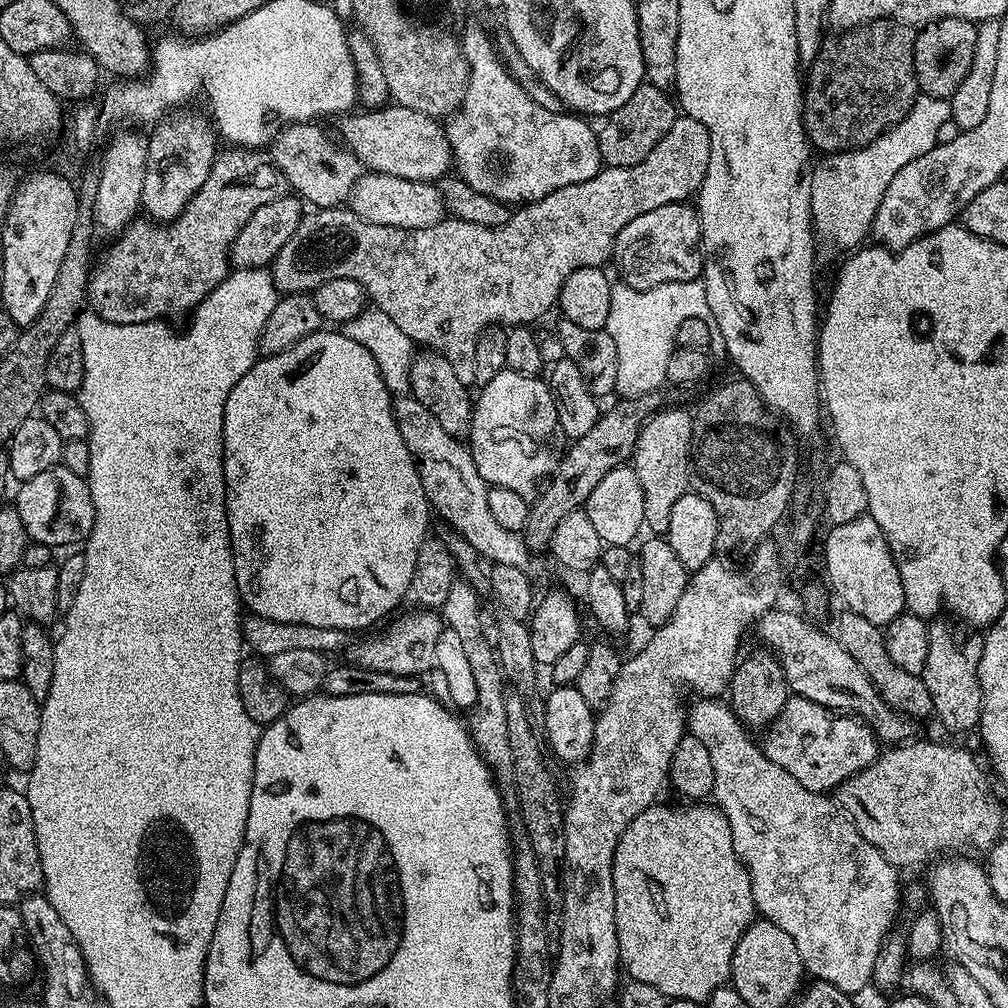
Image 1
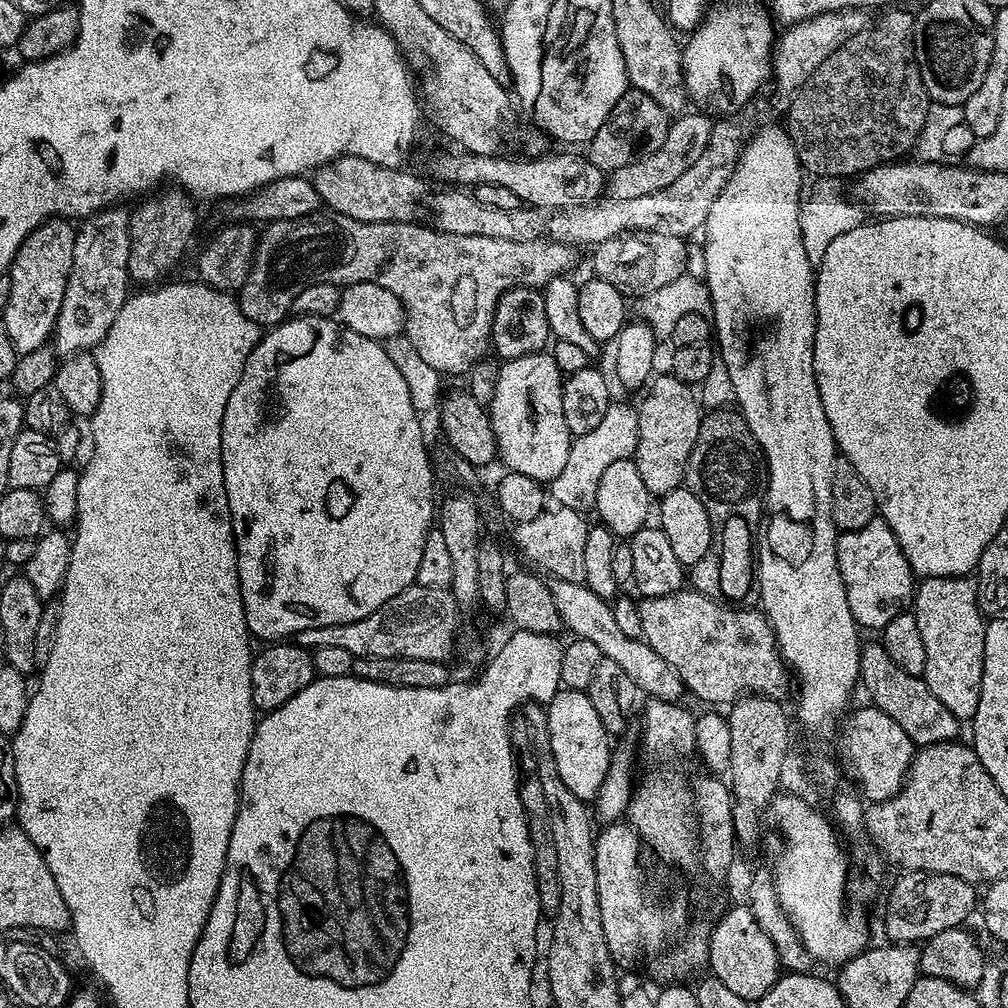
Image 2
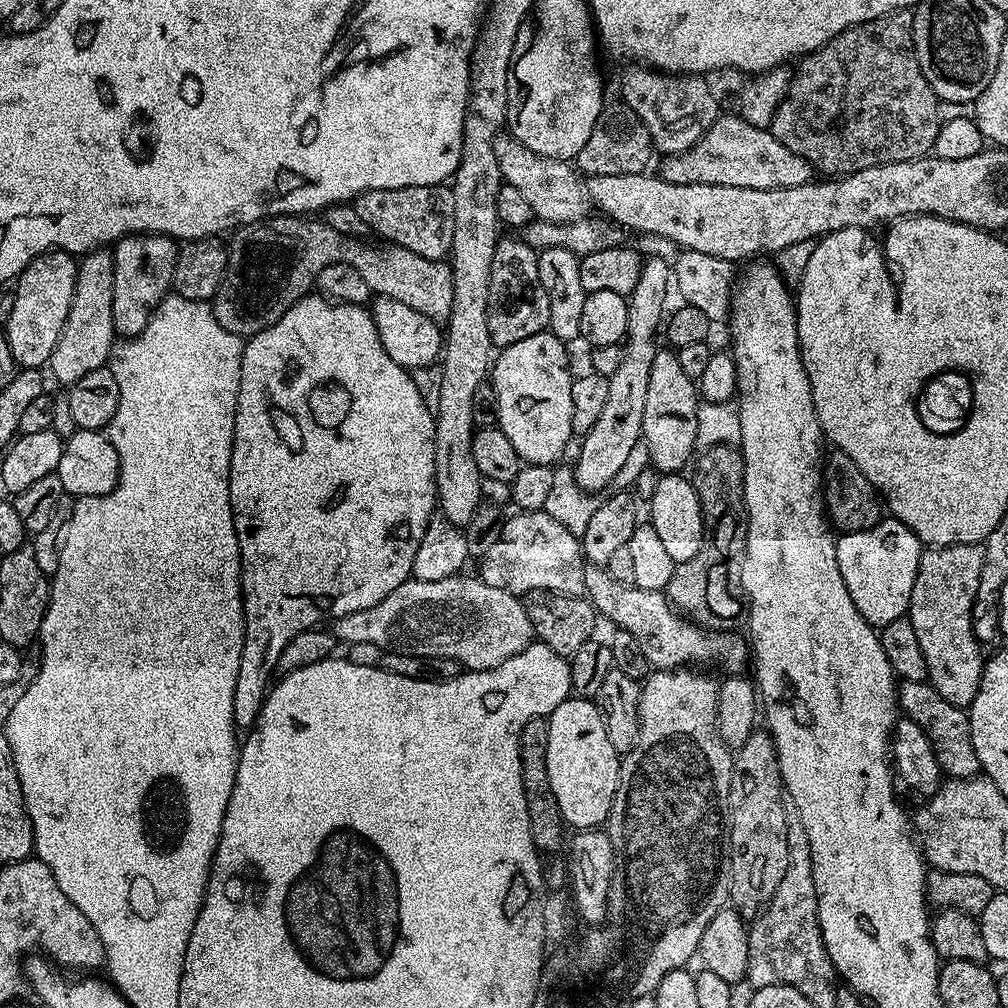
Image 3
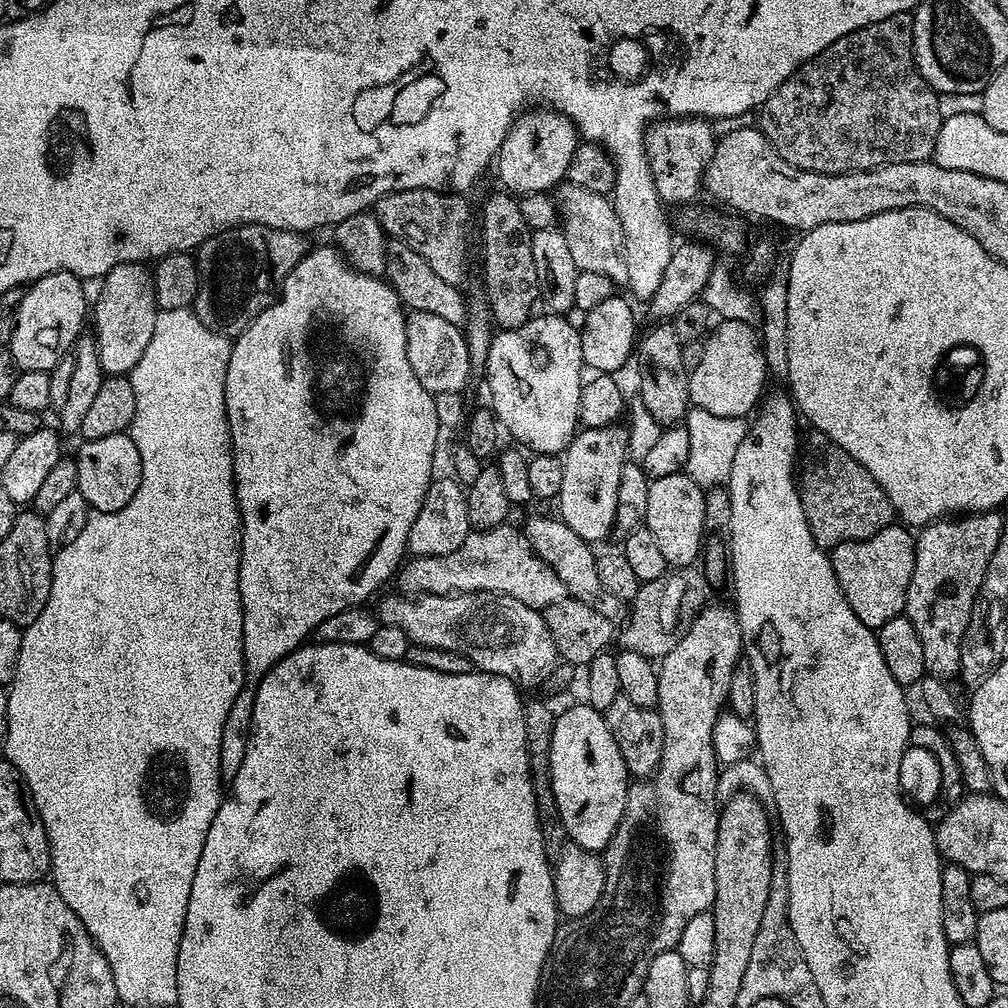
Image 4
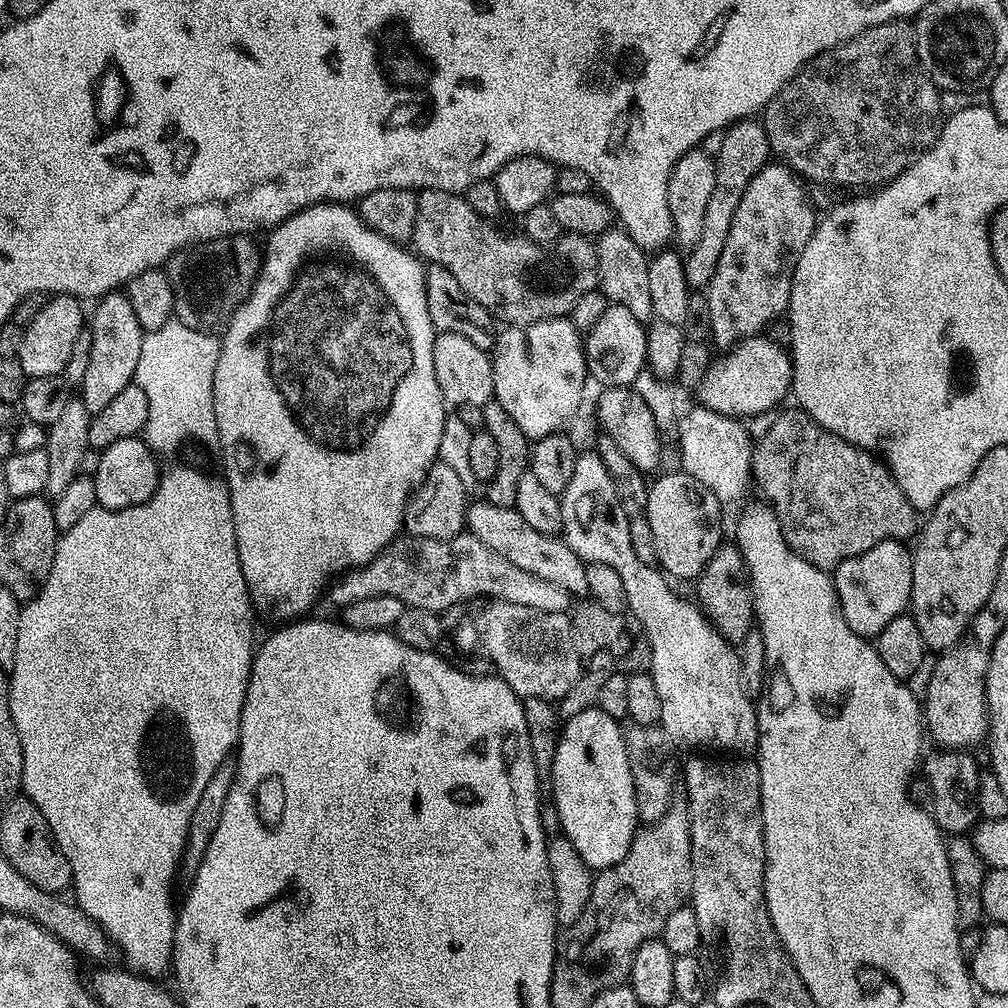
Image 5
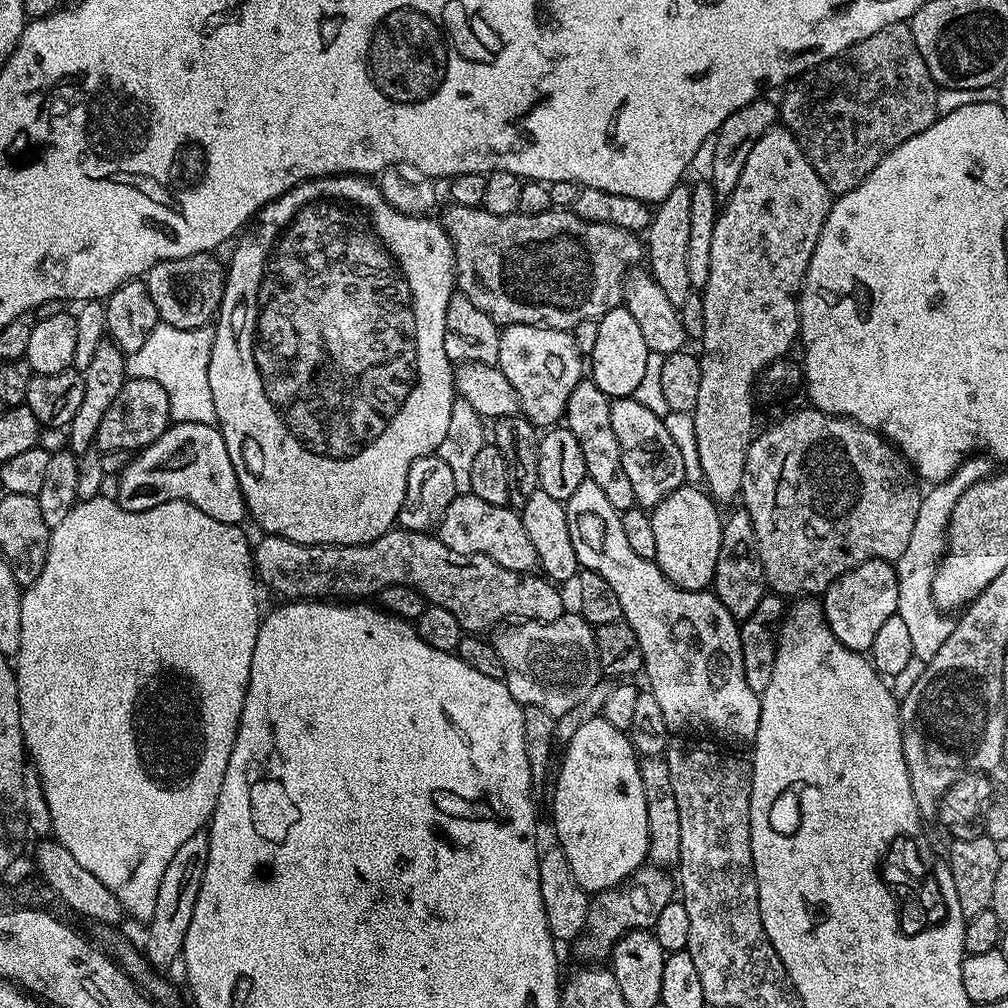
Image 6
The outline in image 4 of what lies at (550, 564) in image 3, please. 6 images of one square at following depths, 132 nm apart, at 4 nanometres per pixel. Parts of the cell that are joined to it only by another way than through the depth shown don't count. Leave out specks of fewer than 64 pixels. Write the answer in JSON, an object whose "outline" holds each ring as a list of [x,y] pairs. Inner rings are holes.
{"outline":[[[505,522],[485,532],[468,533],[466,542],[445,556],[412,556],[401,563],[395,577],[399,591],[404,594],[438,594],[447,596],[454,592],[497,592],[518,598],[531,608],[542,610],[554,602],[569,599],[562,578],[550,570],[542,558],[529,546],[519,527],[511,528]]]}

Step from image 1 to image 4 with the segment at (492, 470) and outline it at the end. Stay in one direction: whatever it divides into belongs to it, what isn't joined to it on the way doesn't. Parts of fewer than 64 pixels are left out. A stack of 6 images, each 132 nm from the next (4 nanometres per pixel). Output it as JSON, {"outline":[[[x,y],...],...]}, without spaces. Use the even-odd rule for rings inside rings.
{"outline":[[[564,314],[533,315],[522,326],[497,331],[490,342],[490,354],[486,365],[488,392],[492,395],[490,407],[500,422],[501,429],[513,436],[517,445],[532,454],[560,454],[578,431],[580,415],[580,368],[585,367],[582,358],[582,342],[579,327],[568,321]]]}

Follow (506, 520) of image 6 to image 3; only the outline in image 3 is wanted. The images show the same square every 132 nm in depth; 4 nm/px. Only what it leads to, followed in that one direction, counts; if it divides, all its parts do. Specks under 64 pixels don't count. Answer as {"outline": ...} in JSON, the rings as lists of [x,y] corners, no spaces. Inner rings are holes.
{"outline":[[[588,564],[584,569],[584,596],[586,597],[589,604],[592,605],[593,608],[596,609],[597,613],[601,617],[604,616],[606,619],[612,623],[612,626],[616,628],[621,628],[622,630],[626,630],[628,634],[634,634],[635,640],[638,642],[638,646],[642,646],[642,654],[646,654],[646,658],[648,659],[649,665],[653,669],[656,670],[667,670],[670,668],[682,668],[685,666],[708,666],[704,664],[713,664],[716,668],[721,668],[721,673],[724,674],[740,674],[745,671],[744,663],[749,663],[750,660],[750,645],[745,639],[743,635],[738,635],[735,631],[712,631],[710,628],[704,628],[699,626],[699,624],[693,622],[688,618],[688,616],[681,614],[677,611],[676,608],[673,607],[671,600],[668,599],[667,595],[664,592],[655,592],[654,590],[642,590],[641,588],[637,588],[631,584],[623,584],[622,582],[618,582],[615,578],[610,578],[610,574],[608,573],[607,567],[598,565],[598,564]]]}

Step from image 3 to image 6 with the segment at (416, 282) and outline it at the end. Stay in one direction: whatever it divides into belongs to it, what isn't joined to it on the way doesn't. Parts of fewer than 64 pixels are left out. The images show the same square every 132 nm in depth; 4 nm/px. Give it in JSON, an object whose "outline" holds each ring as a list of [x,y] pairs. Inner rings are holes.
{"outline":[[[199,252],[186,258],[159,260],[146,274],[146,283],[150,290],[150,298],[154,298],[154,306],[158,306],[158,314],[163,323],[190,330],[211,325],[215,321],[224,293],[226,268],[216,261],[215,255]]]}

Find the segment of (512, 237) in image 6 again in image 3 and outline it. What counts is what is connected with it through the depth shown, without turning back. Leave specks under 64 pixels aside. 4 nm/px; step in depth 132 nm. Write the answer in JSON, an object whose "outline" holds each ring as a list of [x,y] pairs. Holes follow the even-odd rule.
{"outline":[[[444,184],[406,186],[398,190],[370,190],[356,197],[358,218],[366,222],[381,241],[397,244],[422,258],[444,260],[454,242],[454,194]]]}

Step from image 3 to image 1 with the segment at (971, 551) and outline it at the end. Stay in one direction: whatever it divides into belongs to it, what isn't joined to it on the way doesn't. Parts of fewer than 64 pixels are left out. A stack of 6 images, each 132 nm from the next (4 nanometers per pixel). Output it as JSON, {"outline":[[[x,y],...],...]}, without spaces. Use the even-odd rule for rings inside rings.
{"outline":[[[936,618],[928,625],[930,650],[926,654],[926,666],[922,677],[926,690],[930,690],[932,711],[952,732],[968,732],[977,727],[982,710],[982,694],[978,666],[982,658],[983,639],[979,635],[969,640],[959,640],[956,632],[944,621]]]}

